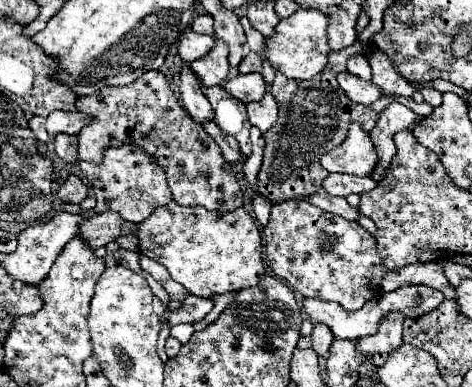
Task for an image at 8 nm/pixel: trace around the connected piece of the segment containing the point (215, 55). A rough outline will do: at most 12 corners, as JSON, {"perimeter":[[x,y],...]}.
{"perimeter":[[215,38],[213,50],[191,62],[203,86],[227,80],[229,48]]}

